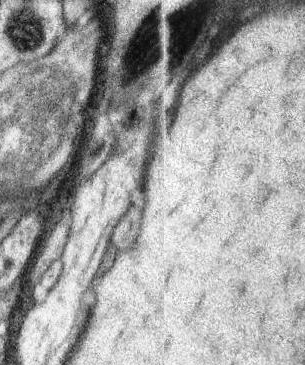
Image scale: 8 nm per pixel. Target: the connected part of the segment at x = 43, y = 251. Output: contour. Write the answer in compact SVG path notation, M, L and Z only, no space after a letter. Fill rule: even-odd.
M62 218L62 222L58 222L50 230L50 234L38 243L38 248L34 252L34 258L32 258L32 266L24 274L24 280L28 282L30 288L34 288L41 281L46 270L51 267L51 264L61 258L62 249L68 240L68 232L69 228L65 226L65 220Z

